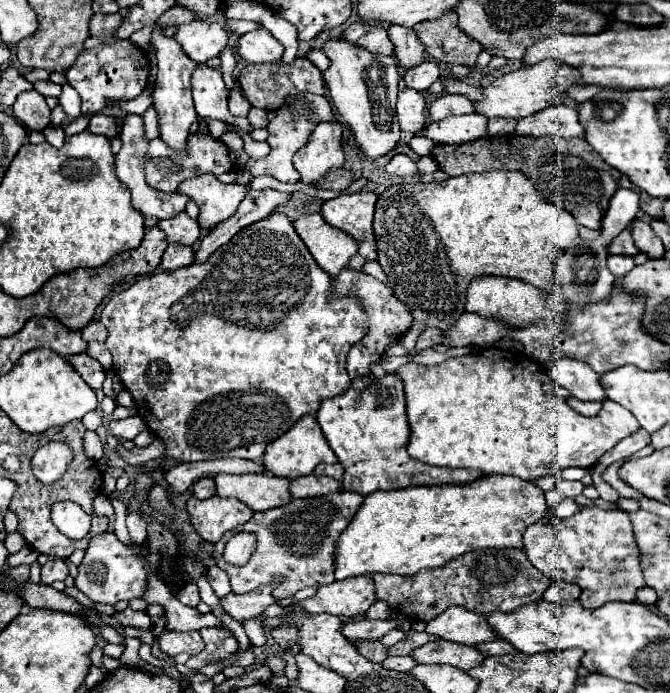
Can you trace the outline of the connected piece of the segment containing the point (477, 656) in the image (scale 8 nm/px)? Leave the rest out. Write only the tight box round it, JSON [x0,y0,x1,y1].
[412,641,484,671]

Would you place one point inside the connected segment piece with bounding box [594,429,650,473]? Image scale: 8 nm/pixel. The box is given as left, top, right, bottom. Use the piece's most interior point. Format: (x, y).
(640, 439)

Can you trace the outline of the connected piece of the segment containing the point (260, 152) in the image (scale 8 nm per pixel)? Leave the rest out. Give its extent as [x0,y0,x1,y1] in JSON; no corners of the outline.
[228,124,271,160]

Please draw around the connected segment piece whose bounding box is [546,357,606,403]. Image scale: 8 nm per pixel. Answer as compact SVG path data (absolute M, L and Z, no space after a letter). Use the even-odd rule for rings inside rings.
M563 357L547 362L546 372L547 375L552 375L552 379L558 385L566 387L570 395L574 395L580 401L596 401L596 403L606 401L606 393L598 381L600 375L590 371L586 363L578 363L574 359Z

